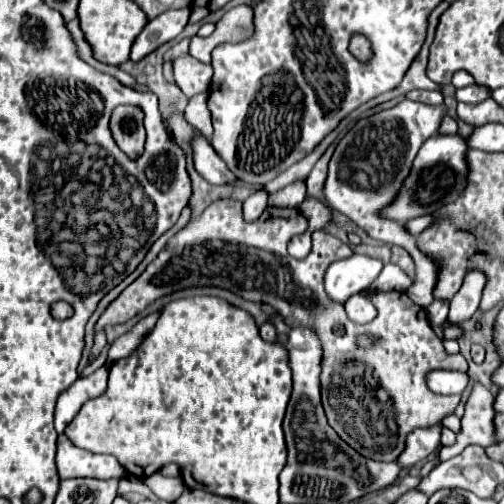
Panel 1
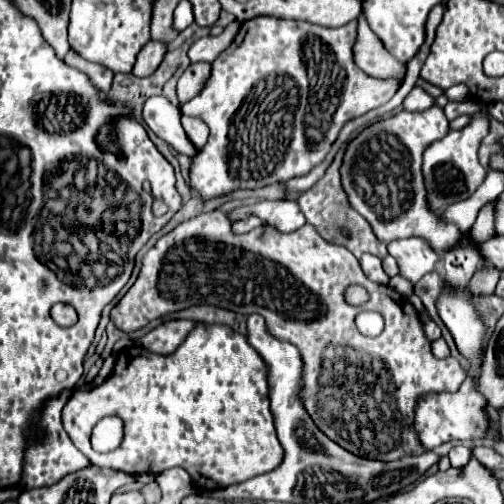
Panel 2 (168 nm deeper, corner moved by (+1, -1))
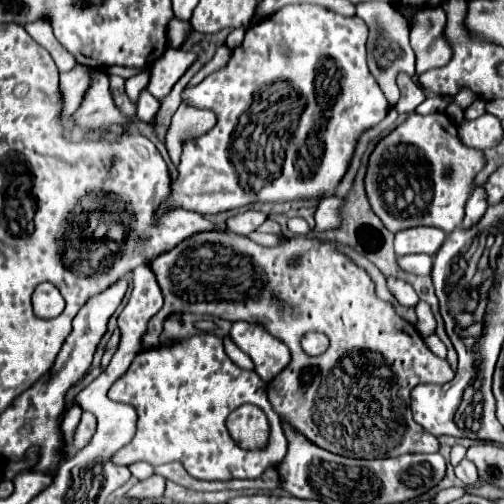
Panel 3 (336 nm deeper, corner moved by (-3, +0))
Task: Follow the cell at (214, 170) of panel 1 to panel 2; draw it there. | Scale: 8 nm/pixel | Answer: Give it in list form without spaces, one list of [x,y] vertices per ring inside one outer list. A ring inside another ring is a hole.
[[[152,96],[144,104],[144,122],[152,128],[162,140],[166,140],[180,154],[194,154],[198,148],[186,138],[186,132],[180,124],[180,108],[172,106],[164,96]]]

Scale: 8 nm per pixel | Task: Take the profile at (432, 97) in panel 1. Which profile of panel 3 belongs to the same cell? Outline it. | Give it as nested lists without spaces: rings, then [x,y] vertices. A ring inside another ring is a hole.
[[[406,73],[398,75],[398,87],[402,91],[402,97],[396,103],[396,111],[398,113],[414,113],[414,109],[426,99],[424,93],[422,93],[422,89]]]

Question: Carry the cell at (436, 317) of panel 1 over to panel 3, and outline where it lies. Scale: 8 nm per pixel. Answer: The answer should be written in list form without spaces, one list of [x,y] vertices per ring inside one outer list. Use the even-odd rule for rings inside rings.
[[[478,187],[472,191],[468,203],[466,203],[466,217],[462,221],[462,227],[472,227],[476,221],[480,221],[480,217],[484,215],[488,207],[488,201],[486,201],[486,189],[484,187]]]

